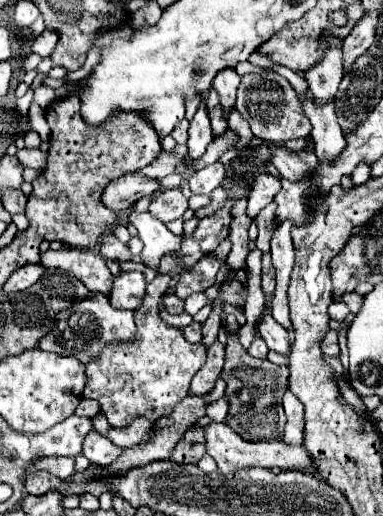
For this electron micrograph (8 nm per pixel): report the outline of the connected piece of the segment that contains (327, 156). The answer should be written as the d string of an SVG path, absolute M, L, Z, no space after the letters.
M309 95L307 99L305 97L299 99L305 105L305 115L313 125L311 139L315 141L315 155L319 157L321 163L333 163L347 147L347 141L341 135L341 127L333 111L333 103L325 107L313 107L313 95Z

